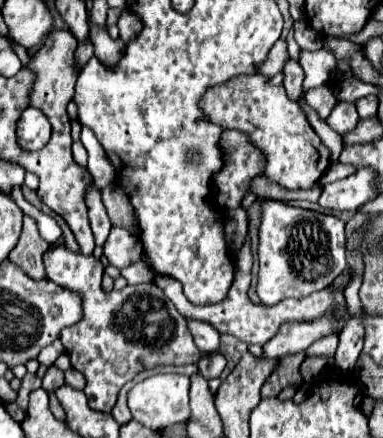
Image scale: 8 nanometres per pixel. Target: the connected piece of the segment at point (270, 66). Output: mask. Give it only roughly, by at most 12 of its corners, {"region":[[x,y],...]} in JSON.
{"region":[[280,40],[268,52],[258,74],[274,76],[288,58],[286,42]]}

